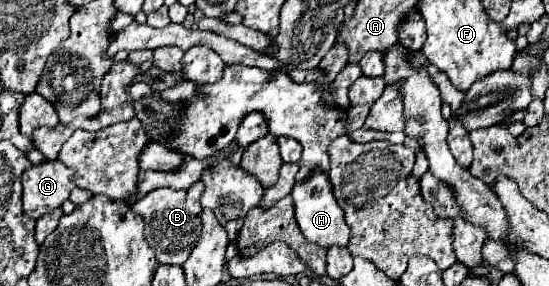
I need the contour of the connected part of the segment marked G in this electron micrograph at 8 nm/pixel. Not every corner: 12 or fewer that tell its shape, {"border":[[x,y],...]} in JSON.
{"border":[[44,159],[22,173],[24,213],[60,207],[74,169]]}

